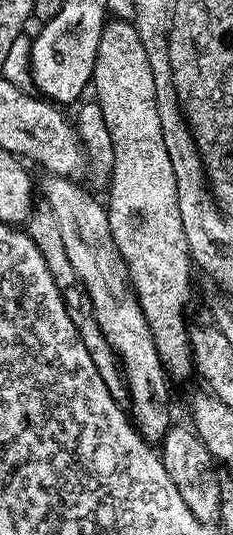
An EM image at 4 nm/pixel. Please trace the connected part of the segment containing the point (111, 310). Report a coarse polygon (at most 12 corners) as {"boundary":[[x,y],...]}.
{"boundary":[[74,178],[38,180],[117,353],[148,443],[173,425],[169,376],[107,208]]}

